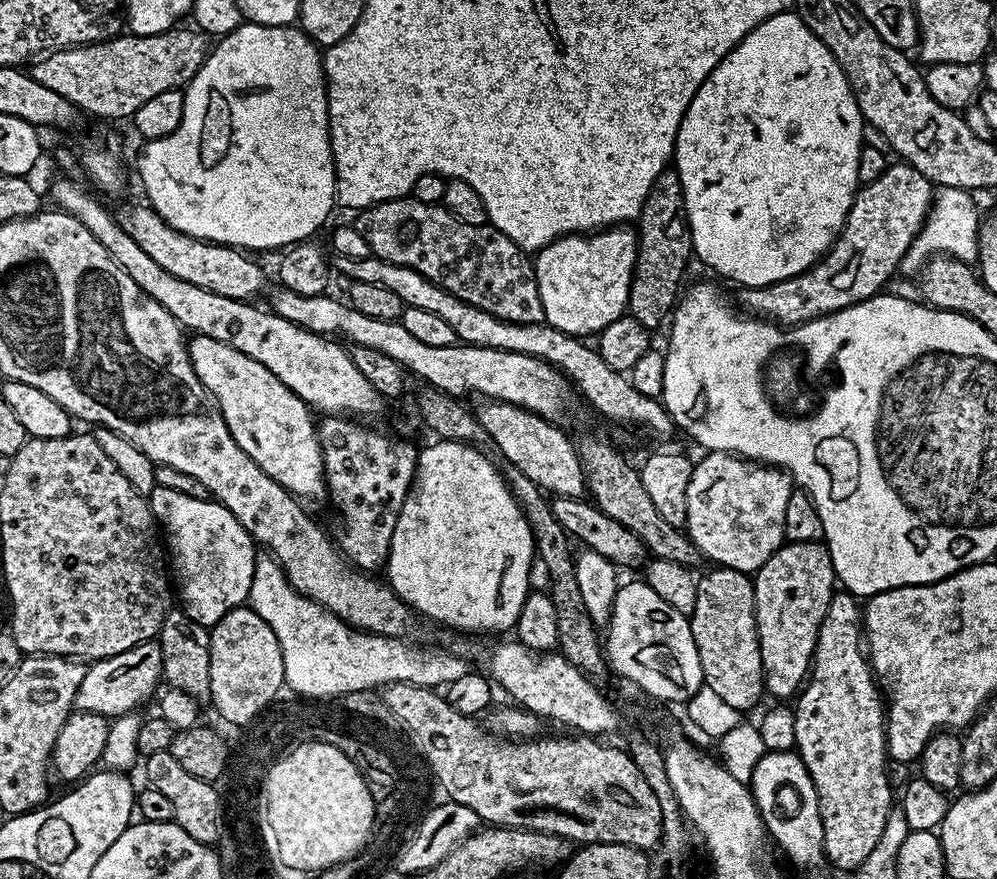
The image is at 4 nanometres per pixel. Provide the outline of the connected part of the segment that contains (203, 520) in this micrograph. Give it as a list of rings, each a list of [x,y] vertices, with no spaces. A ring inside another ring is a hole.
[[[159,486],[152,489],[147,502],[167,543],[169,540],[176,551],[177,570],[188,576],[184,580],[182,611],[194,618],[194,622],[213,626],[227,612],[241,607],[250,594],[250,582],[258,559],[257,545],[242,522],[215,499],[190,498],[190,494],[178,494],[178,490]]]

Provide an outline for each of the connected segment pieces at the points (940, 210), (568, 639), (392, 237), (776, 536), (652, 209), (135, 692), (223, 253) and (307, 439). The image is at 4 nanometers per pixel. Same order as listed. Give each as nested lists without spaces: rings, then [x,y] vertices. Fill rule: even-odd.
[[[940,188],[934,196],[928,217],[909,250],[902,258],[903,271],[919,273],[933,256],[952,256],[967,264],[979,259],[980,213],[974,204],[975,197],[964,188]]]
[[[501,459],[498,464],[508,489],[514,494],[515,500],[524,512],[524,517],[531,526],[533,538],[536,540],[537,557],[546,564],[549,572],[550,585],[548,593],[554,602],[555,612],[558,614],[558,650],[572,665],[578,666],[587,676],[600,680],[608,672],[608,663],[605,658],[602,642],[598,640],[597,629],[582,602],[582,594],[579,593],[575,559],[570,537],[560,522],[553,516],[551,503],[545,493],[537,485],[522,474],[518,466],[514,466],[509,460]]]
[[[411,198],[387,200],[375,204],[373,208],[357,211],[355,216],[354,227],[368,243],[371,255],[378,259],[418,270],[418,274],[430,278],[430,282],[442,286],[442,290],[454,294],[454,298],[462,298],[462,302],[478,306],[478,310],[486,310],[486,314],[494,314],[499,320],[509,320],[515,324],[544,323],[533,257],[491,224],[470,226],[450,215],[447,208],[440,204],[427,204]]]
[[[708,452],[704,454],[704,457],[700,461],[698,459],[695,461],[692,477],[690,478],[690,486],[686,490],[686,506],[688,507],[686,512],[686,518],[688,519],[686,535],[692,541],[692,545],[700,551],[701,557],[705,561],[713,560],[711,563],[721,568],[733,568],[739,572],[755,574],[778,551],[780,545],[785,543],[784,523],[786,522],[786,502],[790,502],[790,494],[793,491],[794,481],[782,468],[769,466],[755,460],[745,460],[743,456],[737,456],[730,452]]]
[[[665,170],[658,174],[650,194],[646,194],[646,202],[640,207],[638,217],[638,243],[636,245],[636,268],[632,272],[632,286],[628,291],[627,311],[642,326],[649,330],[656,330],[660,323],[669,319],[670,313],[678,303],[682,287],[680,283],[684,280],[684,271],[688,268],[688,259],[693,259],[692,231],[688,225],[688,211],[684,205],[684,191],[680,176],[674,170]]]
[[[159,643],[139,644],[122,654],[95,661],[89,667],[86,678],[82,678],[82,686],[78,686],[75,707],[82,712],[102,714],[109,718],[136,712],[143,700],[150,699],[152,695],[153,699],[157,695],[163,675],[162,650]]]
[[[143,203],[119,213],[121,226],[174,278],[182,278],[182,282],[190,282],[194,286],[202,286],[202,290],[210,290],[214,294],[222,294],[226,298],[251,301],[264,288],[264,272],[251,260],[251,255],[241,249],[229,248],[227,244],[212,244],[209,240],[195,240],[171,228],[161,216]]]
[[[196,334],[187,341],[187,345],[188,357],[194,366],[194,374],[198,374],[202,386],[216,401],[216,406],[220,409],[230,434],[234,434],[234,442],[238,442],[238,446],[242,446],[242,450],[246,450],[246,454],[250,454],[250,458],[254,458],[257,466],[271,480],[278,482],[293,496],[305,498],[304,496],[321,495],[323,497],[326,492],[324,459],[320,449],[318,424],[315,419],[312,421],[313,413],[308,405],[299,396],[295,396],[277,376],[270,374],[270,370],[266,370],[266,366],[262,366],[262,362],[254,362],[254,358],[250,358],[214,338]]]

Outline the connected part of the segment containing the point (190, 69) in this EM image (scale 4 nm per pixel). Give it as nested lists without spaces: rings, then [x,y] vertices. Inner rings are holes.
[[[175,26],[149,36],[121,34],[99,44],[52,50],[31,65],[30,75],[46,90],[62,94],[81,113],[89,112],[104,120],[127,121],[150,98],[171,88],[183,89],[204,65],[210,51],[209,37],[189,27]]]

